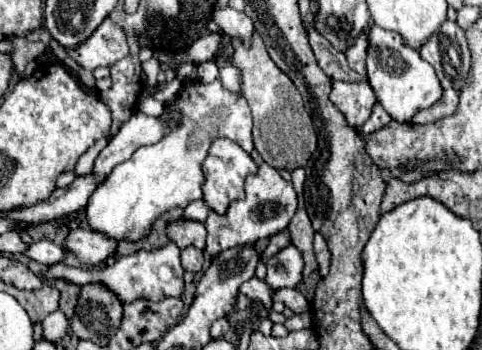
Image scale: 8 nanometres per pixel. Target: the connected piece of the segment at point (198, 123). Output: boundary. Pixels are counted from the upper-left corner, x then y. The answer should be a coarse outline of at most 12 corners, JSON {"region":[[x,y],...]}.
{"region":[[187,82],[183,120],[135,150],[85,206],[91,230],[139,242],[203,198],[215,138],[253,150],[245,96]]}

